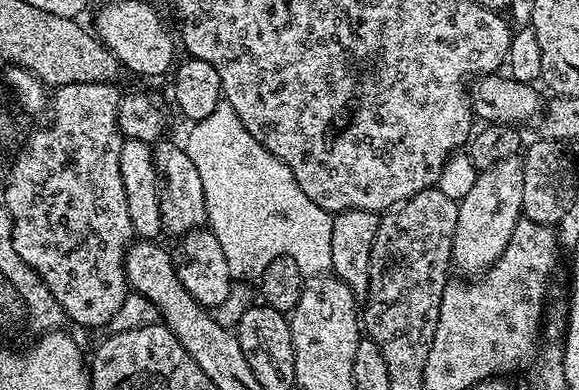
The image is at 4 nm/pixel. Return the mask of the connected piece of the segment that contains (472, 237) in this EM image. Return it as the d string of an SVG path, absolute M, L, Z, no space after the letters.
M519 155L506 158L494 166L483 169L479 173L474 186L466 196L459 200L458 226L454 230L452 243L452 263L455 271L464 278L476 278L491 268L502 250L506 250L506 242L510 242L510 234L514 234L514 226L522 219L522 178L524 162Z

